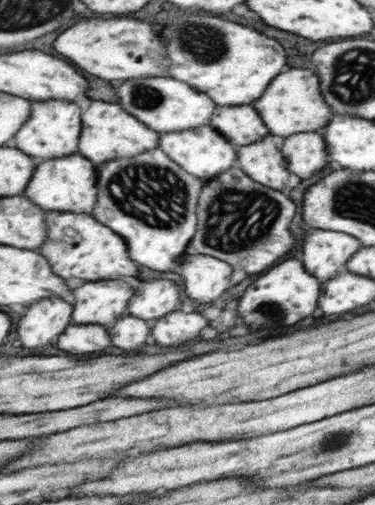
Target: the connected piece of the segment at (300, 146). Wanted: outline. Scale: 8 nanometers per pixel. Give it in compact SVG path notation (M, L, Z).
M300 132L285 138L282 146L292 174L306 180L328 164L327 144L320 132Z

